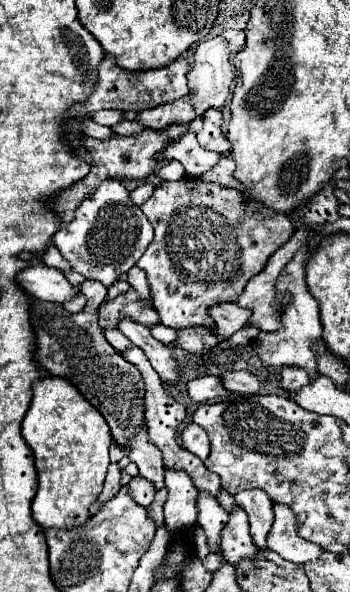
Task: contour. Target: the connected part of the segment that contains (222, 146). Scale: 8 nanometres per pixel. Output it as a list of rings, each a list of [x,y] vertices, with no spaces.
[[[207,109],[203,113],[203,127],[197,133],[197,141],[201,147],[205,147],[207,151],[215,151],[215,153],[227,153],[231,149],[231,143],[227,141],[227,137],[221,131],[221,109]]]

